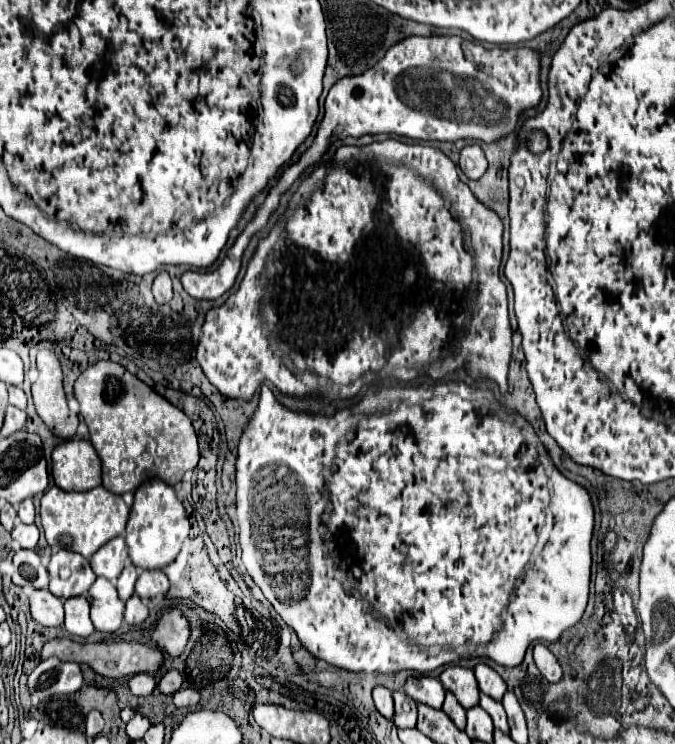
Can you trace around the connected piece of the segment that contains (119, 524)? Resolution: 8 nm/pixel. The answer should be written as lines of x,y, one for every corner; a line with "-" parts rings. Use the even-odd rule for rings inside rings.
52,486
42,496
42,528
50,548
56,550
72,550
90,558
102,544
120,536
126,528
130,508
122,500
122,496
112,494
104,486
96,486
86,492
64,492
58,486

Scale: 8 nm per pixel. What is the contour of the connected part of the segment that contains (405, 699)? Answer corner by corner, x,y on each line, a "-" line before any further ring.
392,692
394,696
394,724
398,728
414,728
416,726
416,704
404,692

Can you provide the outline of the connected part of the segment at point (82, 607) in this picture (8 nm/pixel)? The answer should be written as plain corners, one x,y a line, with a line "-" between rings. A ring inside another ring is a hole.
76,596
76,598
68,598
64,602
64,612
66,612
66,620
64,620
64,628
74,634
74,636
90,636
94,632
94,626
90,622
90,604
86,600
86,596

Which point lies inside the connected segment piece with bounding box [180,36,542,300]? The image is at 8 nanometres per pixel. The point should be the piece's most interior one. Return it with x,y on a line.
442,87

